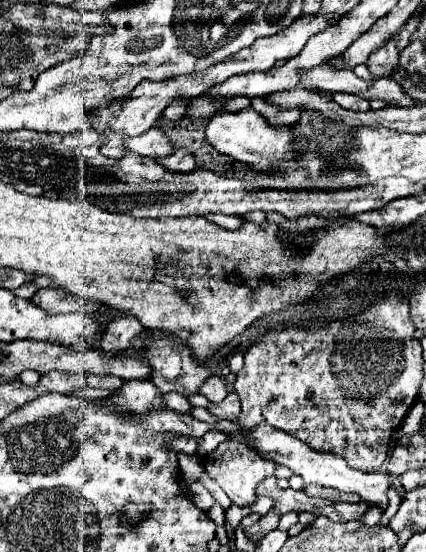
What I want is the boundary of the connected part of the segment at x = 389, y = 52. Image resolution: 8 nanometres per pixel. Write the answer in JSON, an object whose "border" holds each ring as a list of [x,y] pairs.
{"border":[[[392,36],[392,40],[388,40],[388,44],[384,44],[384,48],[380,48],[380,52],[372,52],[372,56],[368,58],[368,68],[370,72],[380,78],[380,76],[388,76],[392,72],[394,66],[398,66],[398,54],[400,50],[408,44],[408,36]]]}

